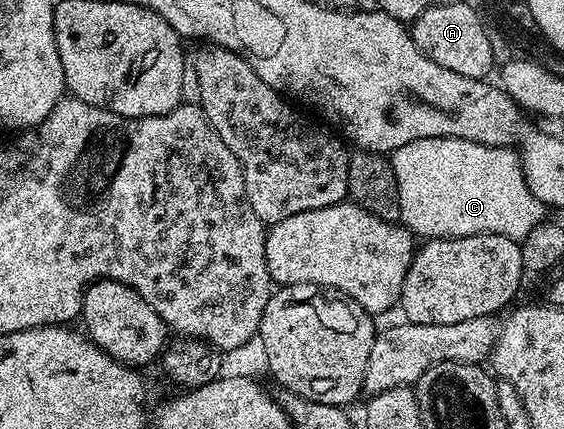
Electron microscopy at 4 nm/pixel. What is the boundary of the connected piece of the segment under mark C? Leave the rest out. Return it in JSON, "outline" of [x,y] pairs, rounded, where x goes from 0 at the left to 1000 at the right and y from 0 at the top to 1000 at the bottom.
{"outline":[[[741,324],[739,329],[725,329],[725,338],[711,338],[704,350],[691,354],[690,368],[697,385],[697,403],[704,413],[707,510],[713,527],[720,529],[738,552],[759,559],[809,557],[810,552],[832,552],[833,548],[899,548],[910,559],[926,562],[952,522],[965,517],[966,476],[952,459],[945,459],[945,450],[927,410],[927,387],[920,380],[918,359],[908,345],[862,343],[851,333],[824,329],[823,324]]]}

